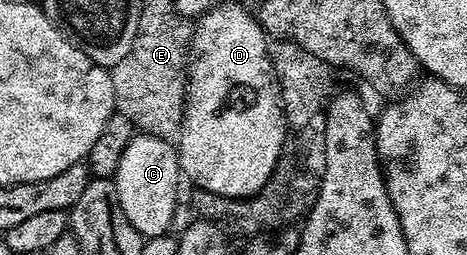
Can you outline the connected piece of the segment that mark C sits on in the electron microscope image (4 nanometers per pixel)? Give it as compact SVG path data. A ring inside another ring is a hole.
M135 134L120 154L120 166L112 177L116 194L120 198L120 210L128 222L144 238L164 236L171 231L173 211L180 202L178 196L178 149L162 138Z

